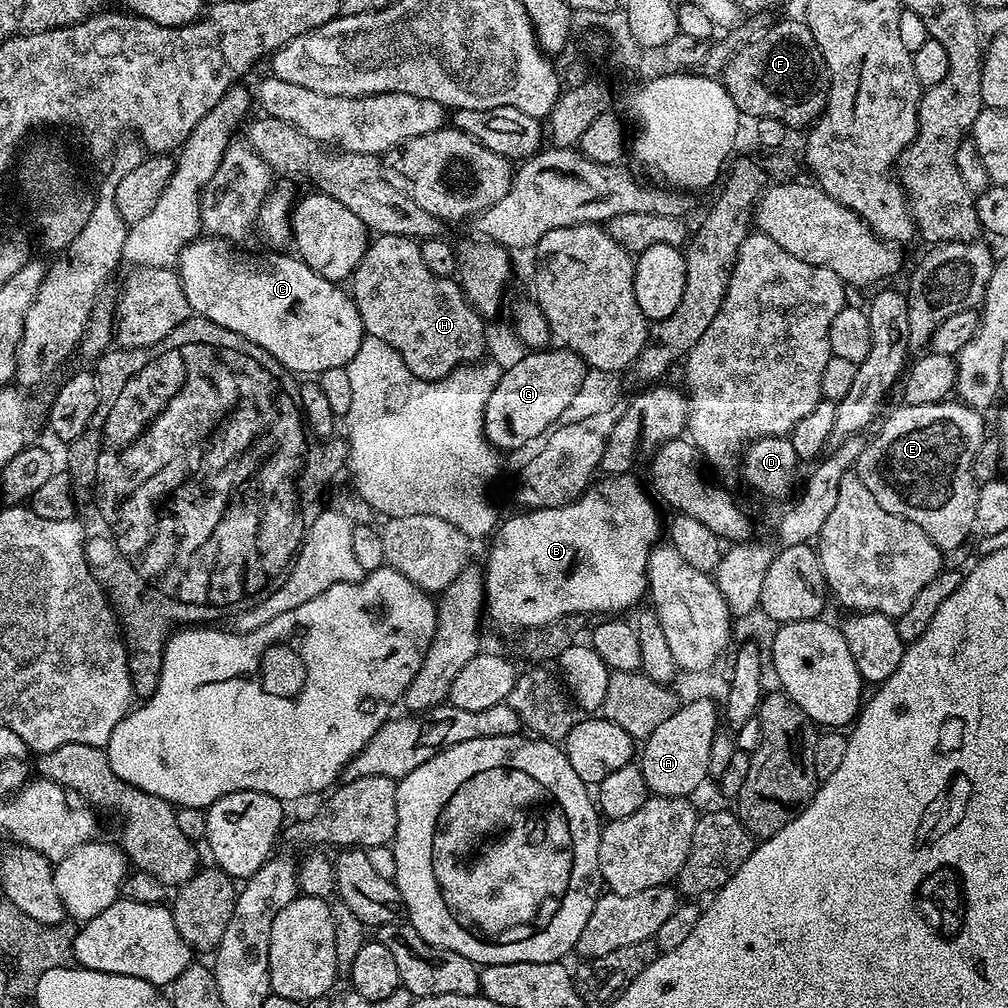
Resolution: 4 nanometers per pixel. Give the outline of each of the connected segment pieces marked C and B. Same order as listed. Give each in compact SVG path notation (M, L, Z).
M197 238L180 251L180 281L193 313L254 342L293 374L319 374L331 368L347 368L366 335L351 295L345 289L343 292L337 281L322 278L322 274L310 270L295 255L280 256L284 254L272 250L269 256L255 256L236 247L240 246L233 246L223 238Z
M612 474L604 481L593 483L574 502L561 508L538 508L524 510L521 516L512 516L501 523L491 537L492 549L488 552L488 565L483 565L484 595L486 597L486 616L500 628L543 628L549 624L563 621L563 616L576 616L579 612L604 612L600 614L620 614L623 608L632 608L640 599L645 599L648 592L648 555L652 553L653 545L657 543L656 535L661 535L662 520L656 517L656 508L652 505L653 497L635 480L632 474Z

